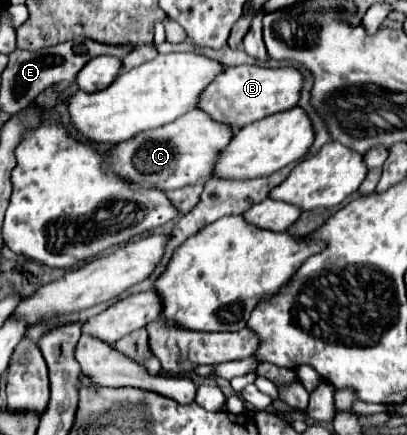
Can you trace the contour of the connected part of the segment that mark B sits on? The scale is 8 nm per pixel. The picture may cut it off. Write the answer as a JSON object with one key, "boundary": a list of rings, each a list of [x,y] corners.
{"boundary":[[[235,66],[225,68],[199,96],[197,108],[211,114],[215,122],[231,128],[243,128],[255,120],[275,112],[289,110],[299,100],[303,76],[295,68],[261,68],[261,66]]]}

